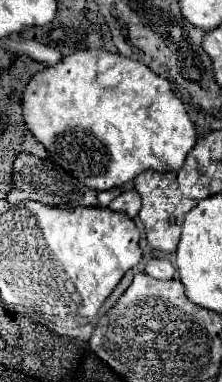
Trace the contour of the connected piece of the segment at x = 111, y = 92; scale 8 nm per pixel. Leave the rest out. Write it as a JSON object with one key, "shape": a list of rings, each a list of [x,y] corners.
{"shape":[[[106,49],[78,51],[64,57],[58,65],[36,73],[24,89],[22,109],[28,129],[46,147],[50,157],[80,183],[96,191],[122,187],[142,171],[178,171],[196,143],[196,127],[184,103],[172,95],[170,83],[160,79],[144,63]]]}

